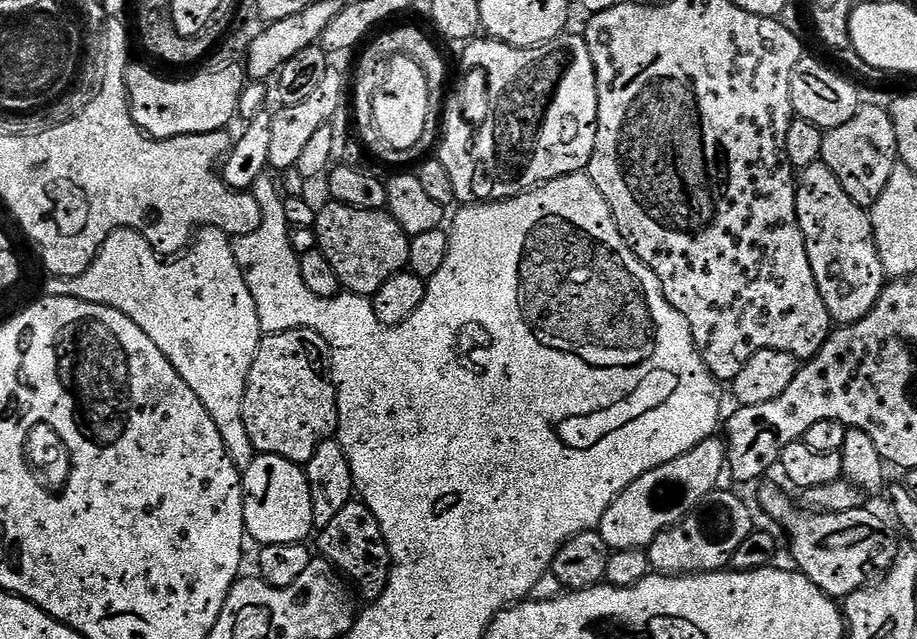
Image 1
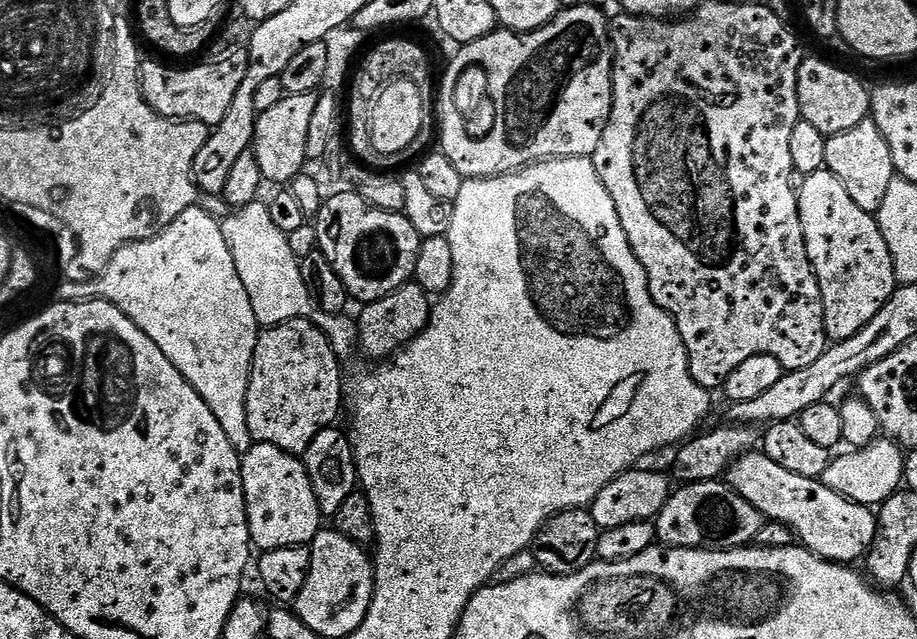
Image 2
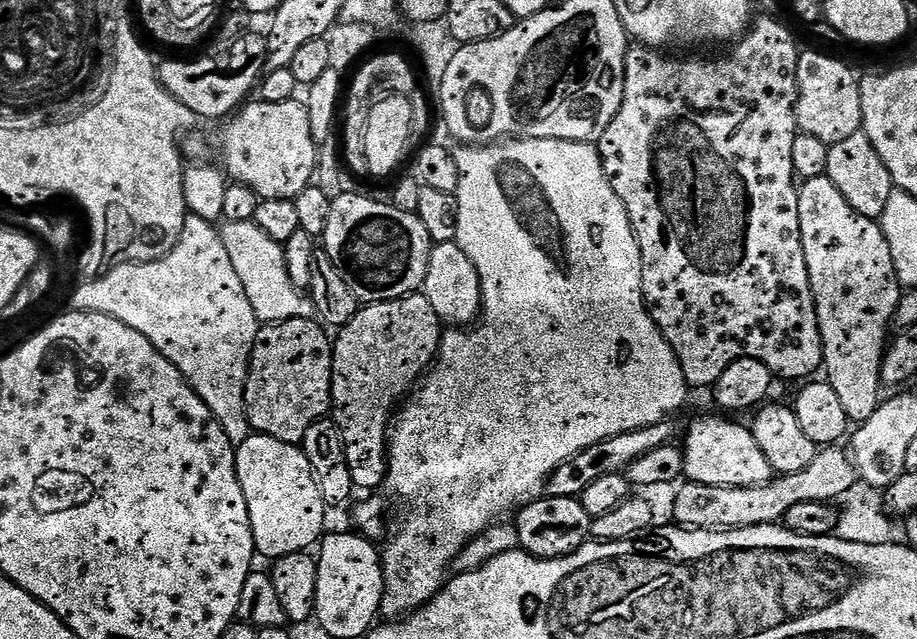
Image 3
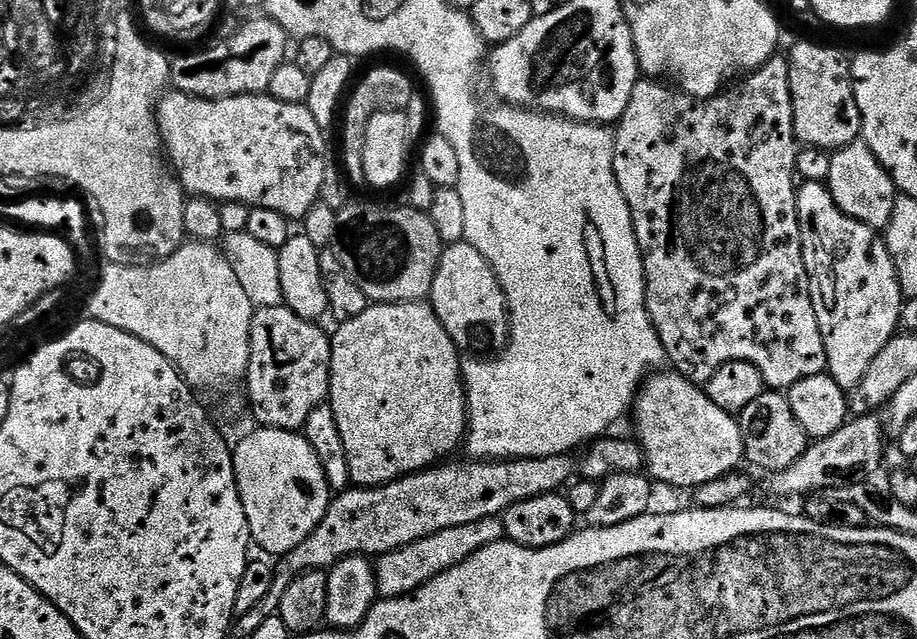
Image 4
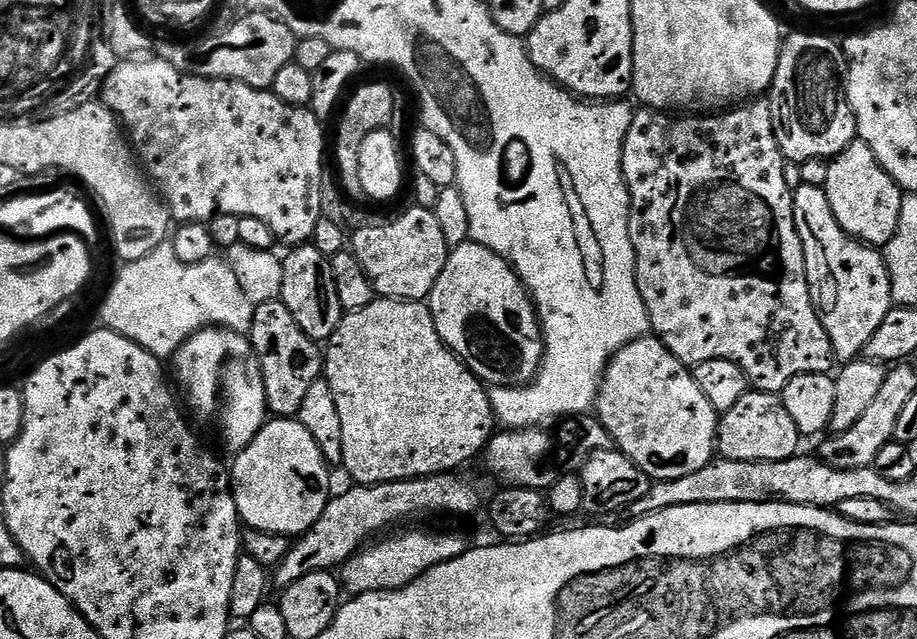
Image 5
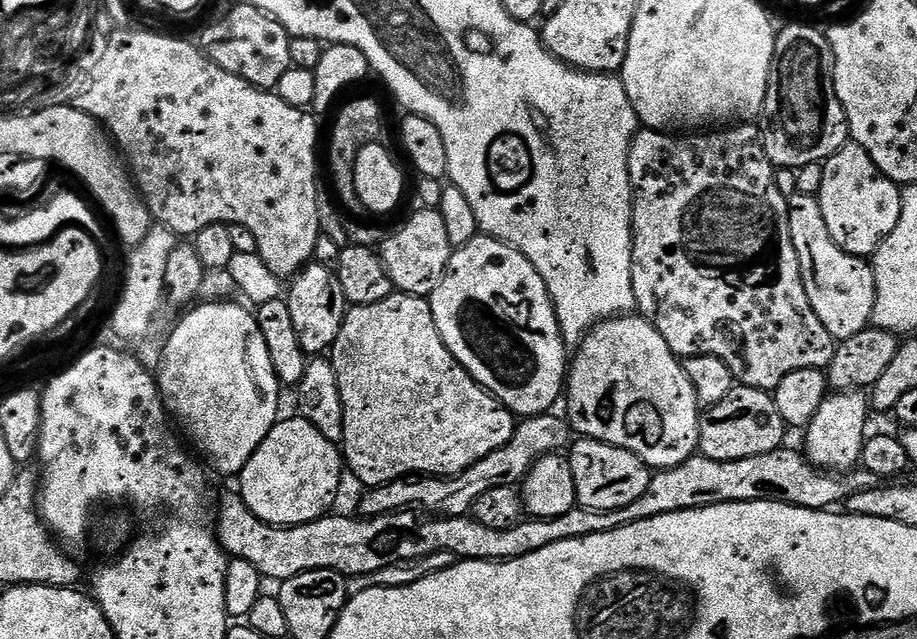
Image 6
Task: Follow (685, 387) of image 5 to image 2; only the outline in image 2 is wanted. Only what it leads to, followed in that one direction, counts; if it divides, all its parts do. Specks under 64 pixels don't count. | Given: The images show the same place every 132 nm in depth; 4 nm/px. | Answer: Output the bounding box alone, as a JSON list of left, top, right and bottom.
[726,450,877,565]

